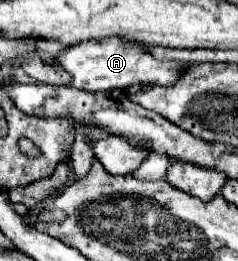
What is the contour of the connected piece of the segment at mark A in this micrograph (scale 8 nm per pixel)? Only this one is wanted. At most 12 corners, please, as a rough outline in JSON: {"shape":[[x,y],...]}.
{"shape":[[120,37],[60,53],[70,87],[166,85],[184,63],[160,61]]}

